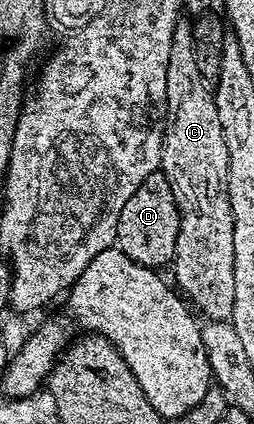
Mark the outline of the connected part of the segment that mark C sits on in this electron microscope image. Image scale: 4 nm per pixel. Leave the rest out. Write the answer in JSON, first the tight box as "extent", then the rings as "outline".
{"extent":[161,17,233,321],"outline":[[[187,17],[180,18],[175,26],[173,46],[169,48],[169,69],[165,72],[167,117],[163,125],[161,170],[173,189],[179,210],[174,282],[200,316],[207,315],[203,317],[211,321],[227,321],[233,313],[233,213],[227,180],[229,149],[225,149],[225,133],[221,133],[212,84],[197,70],[192,26],[192,20]]]}

